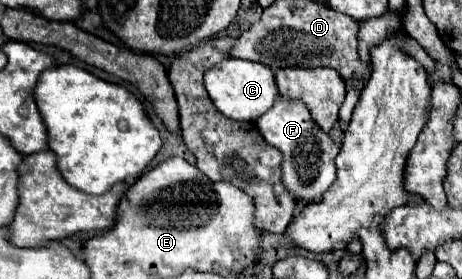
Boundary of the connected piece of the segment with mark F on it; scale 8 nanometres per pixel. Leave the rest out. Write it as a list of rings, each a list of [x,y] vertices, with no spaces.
[[[278,96],[274,106],[264,112],[258,120],[256,126],[264,140],[278,148],[282,152],[282,182],[286,190],[304,204],[316,204],[322,202],[324,192],[330,190],[330,186],[336,182],[336,156],[340,148],[334,144],[330,134],[320,130],[320,126],[314,122],[310,108],[304,106],[302,100],[298,98],[286,98]]]

